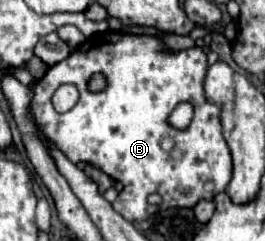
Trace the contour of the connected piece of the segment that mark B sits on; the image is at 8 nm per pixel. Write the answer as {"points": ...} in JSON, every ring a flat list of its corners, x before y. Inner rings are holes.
{"points":[[106,32,102,36,88,38,78,50,74,50,66,60,50,66,46,74,34,84,34,118,38,128,52,140,68,160,86,162,104,170,110,178,120,182,124,188,112,202,112,208,124,216,128,222,146,220,164,208,194,208,200,200,212,200,216,194,224,192,232,178,232,154,222,136,218,108,210,104,204,96,204,76,208,64,202,48,194,46,182,52,164,52,160,40,154,36,132,36,122,32],[92,74,104,74,106,88,100,92,90,92,88,82],[62,84,74,84,80,90,78,104,66,114,58,114,52,108,52,94],[190,102,194,106,194,118,186,130,176,130,170,126,168,116,180,104],[166,138,174,140,172,150,164,150,162,142],[158,194,162,198,160,206,148,204,148,196]]}

